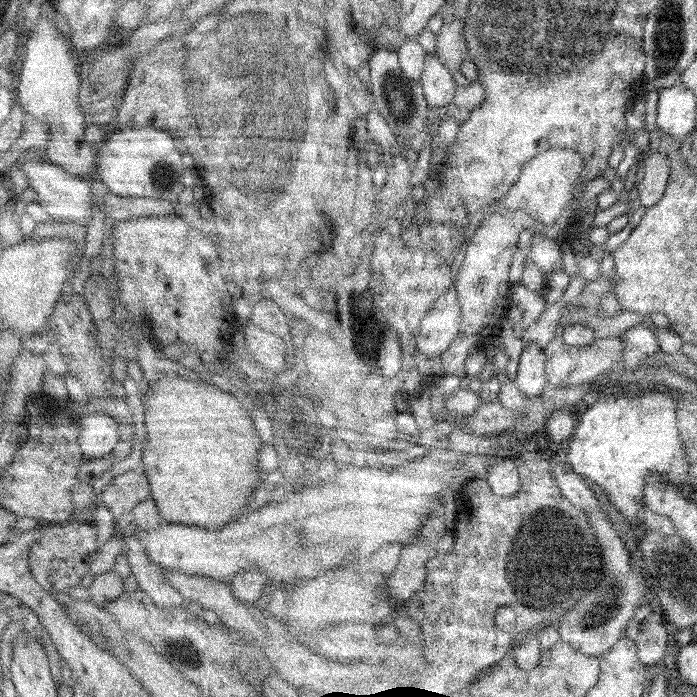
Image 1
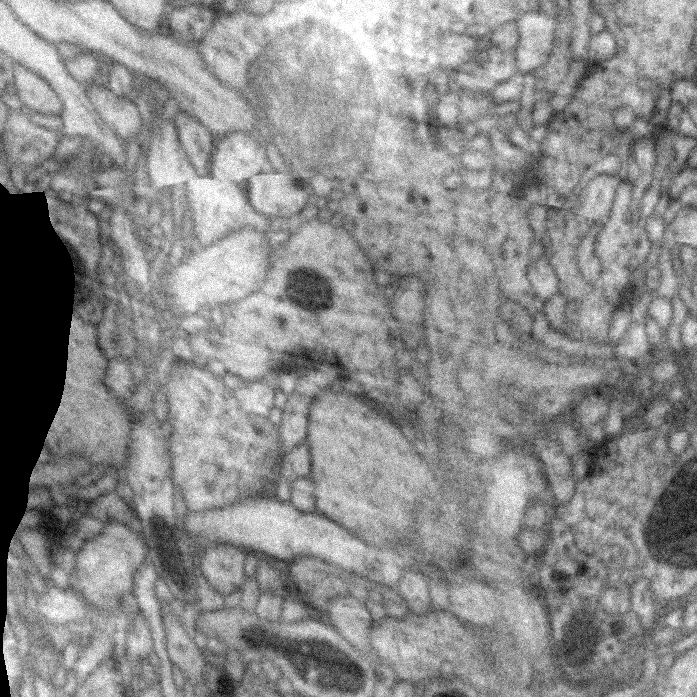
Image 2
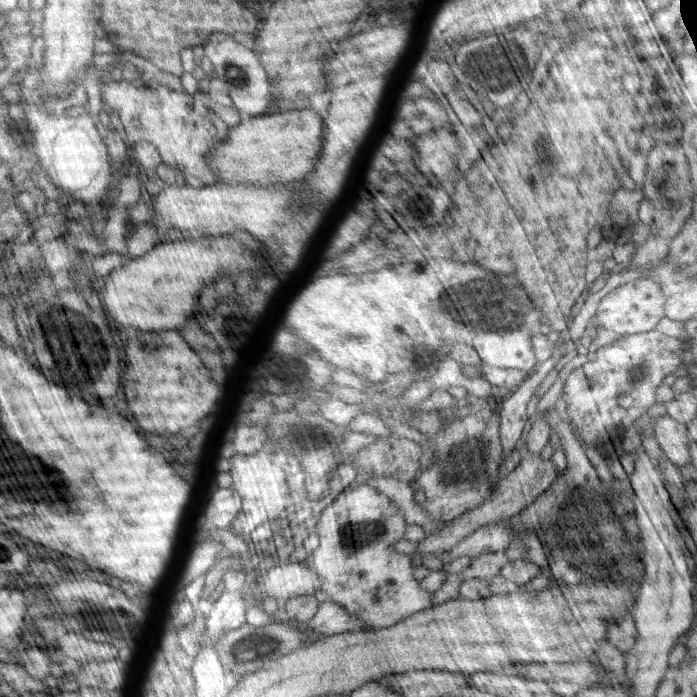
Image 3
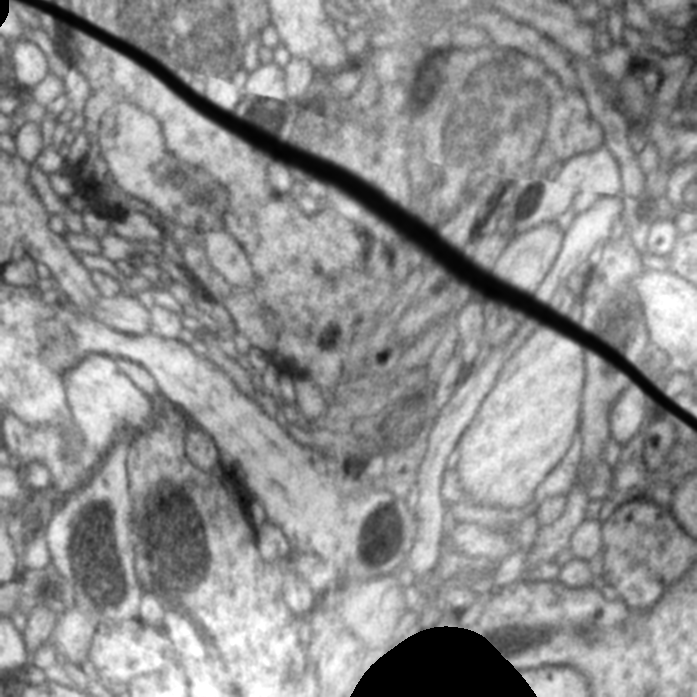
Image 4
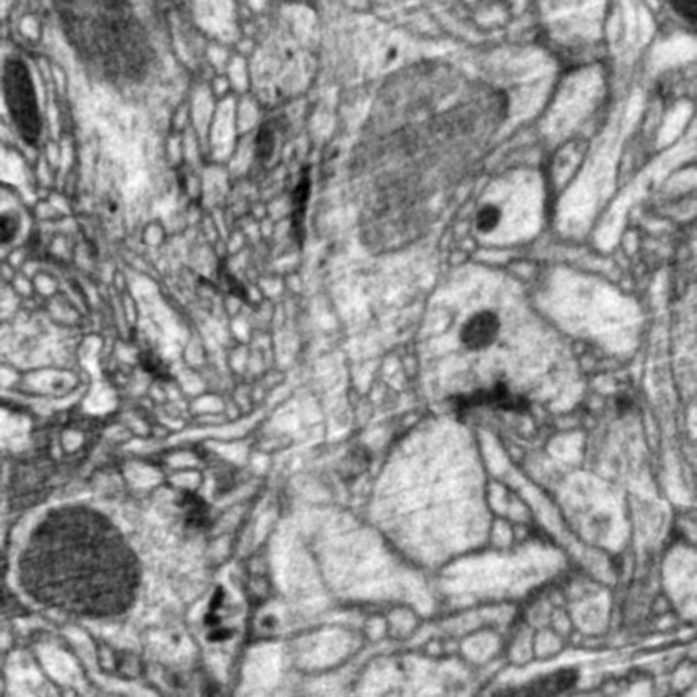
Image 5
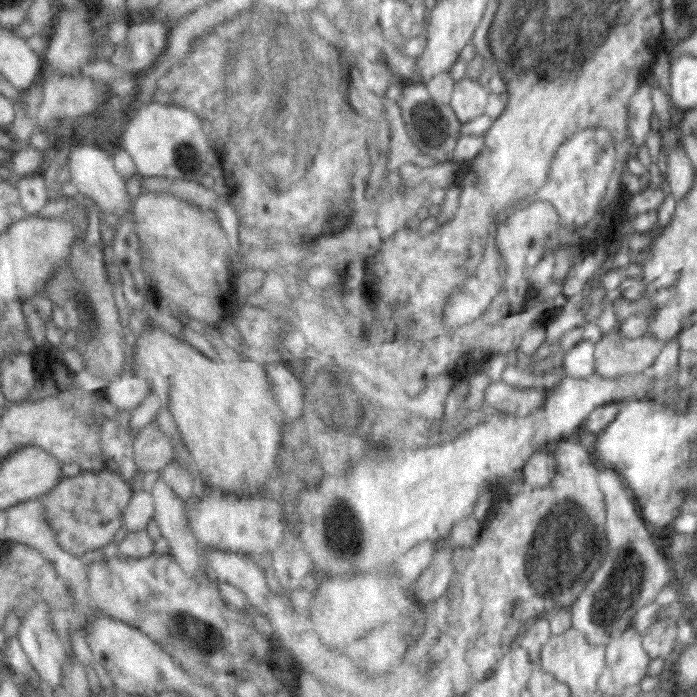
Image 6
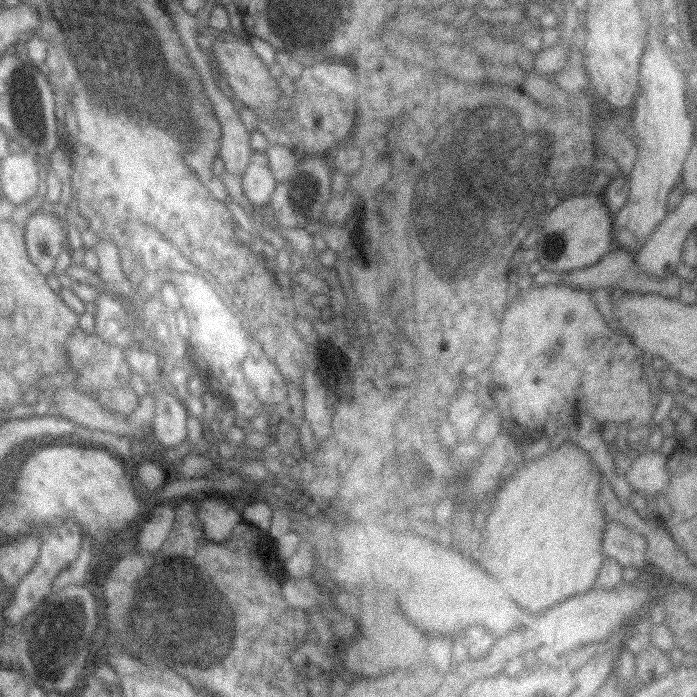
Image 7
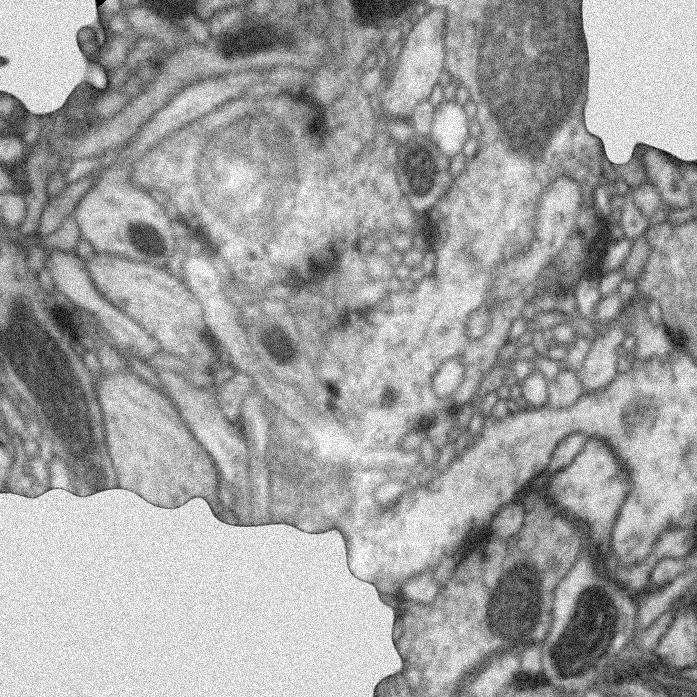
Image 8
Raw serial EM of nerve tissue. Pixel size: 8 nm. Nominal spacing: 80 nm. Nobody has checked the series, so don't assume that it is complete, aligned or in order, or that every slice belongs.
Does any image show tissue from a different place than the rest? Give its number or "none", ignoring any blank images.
3

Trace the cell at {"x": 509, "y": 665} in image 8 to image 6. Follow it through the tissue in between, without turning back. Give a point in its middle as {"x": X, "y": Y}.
{"x": 538, "y": 634}

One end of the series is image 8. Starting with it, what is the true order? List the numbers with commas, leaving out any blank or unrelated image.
8, 4, 6, 1, 7, 5, 2

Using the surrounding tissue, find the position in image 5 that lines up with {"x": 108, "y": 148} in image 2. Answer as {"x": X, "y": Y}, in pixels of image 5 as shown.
{"x": 657, "y": 181}

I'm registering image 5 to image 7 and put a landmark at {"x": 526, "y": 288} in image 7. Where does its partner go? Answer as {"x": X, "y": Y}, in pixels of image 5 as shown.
{"x": 457, "y": 263}

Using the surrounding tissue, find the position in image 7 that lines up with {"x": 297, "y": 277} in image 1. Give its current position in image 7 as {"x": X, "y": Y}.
{"x": 424, "y": 349}

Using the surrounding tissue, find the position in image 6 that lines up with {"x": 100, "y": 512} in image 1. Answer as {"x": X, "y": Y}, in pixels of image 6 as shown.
{"x": 135, "y": 466}

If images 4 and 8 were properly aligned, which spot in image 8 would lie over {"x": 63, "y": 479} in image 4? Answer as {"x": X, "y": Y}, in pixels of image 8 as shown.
{"x": 635, "y": 572}

